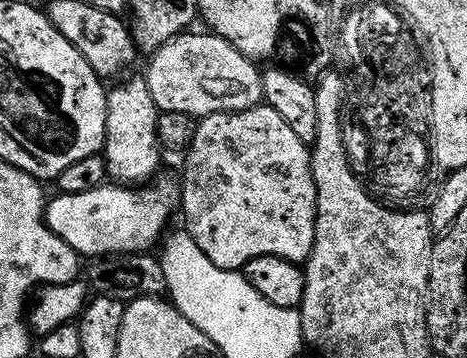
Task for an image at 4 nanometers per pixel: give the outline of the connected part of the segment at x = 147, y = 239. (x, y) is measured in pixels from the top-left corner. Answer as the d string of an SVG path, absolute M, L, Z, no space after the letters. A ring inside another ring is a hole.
M156 180L154 183L156 185L148 184L146 187L148 189L143 189L138 193L138 188L128 187L123 183L104 183L102 185L98 185L97 187L93 187L93 191L81 191L80 193L61 193L56 192L54 194L55 198L48 200L45 205L45 220L47 226L52 229L52 231L58 235L61 239L65 239L65 243L69 243L69 247L74 249L76 253L82 255L87 259L101 258L101 257L110 257L112 255L118 255L120 253L142 253L144 251L150 250L152 248L151 244L154 243L155 240L158 239L159 236L163 233L163 228L167 225L167 220L171 217L171 208L176 208L177 205L177 189L170 185L167 181L159 181Z

